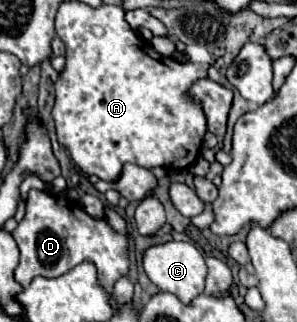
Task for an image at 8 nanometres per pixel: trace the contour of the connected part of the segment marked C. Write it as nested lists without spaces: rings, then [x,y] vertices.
[[[167,242],[161,246],[151,246],[145,252],[143,258],[143,268],[153,284],[157,284],[163,292],[175,294],[183,304],[191,304],[193,298],[203,294],[205,290],[205,276],[207,276],[207,266],[203,254],[189,242]]]

